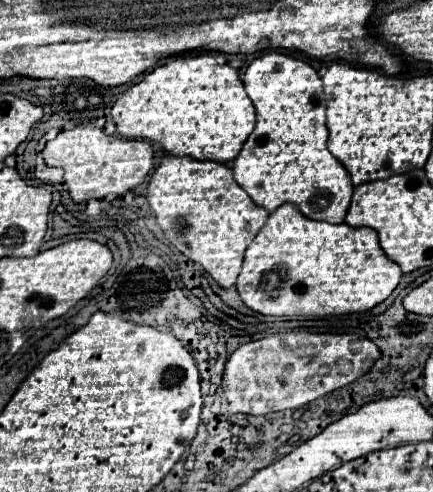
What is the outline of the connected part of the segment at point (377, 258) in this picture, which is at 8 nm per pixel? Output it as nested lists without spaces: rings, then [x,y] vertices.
[[[292,203],[280,205],[268,215],[268,221],[258,231],[246,249],[244,265],[238,275],[236,289],[242,301],[262,315],[344,315],[362,313],[382,303],[402,279],[402,269],[394,263],[378,243],[374,229],[350,227],[346,223],[332,225],[326,221],[312,221],[300,213]]]

